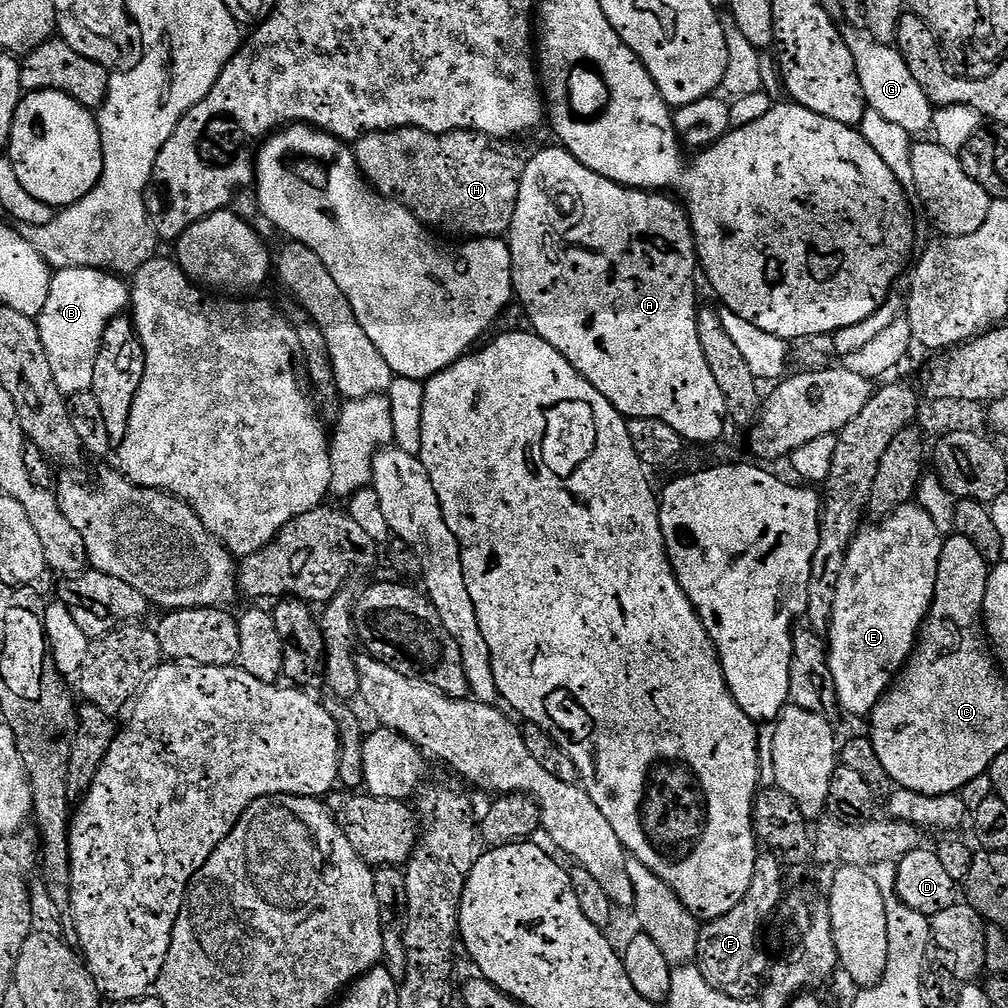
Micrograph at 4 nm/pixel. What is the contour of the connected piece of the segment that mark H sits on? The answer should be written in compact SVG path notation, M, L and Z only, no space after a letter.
M395 128L385 132L371 132L363 136L361 140L355 141L354 155L360 175L376 189L379 195L385 196L387 200L399 202L406 210L410 210L416 215L421 224L429 229L435 230L437 233L449 232L452 236L464 236L460 238L467 238L468 240L490 240L503 237L507 233L508 227L514 222L514 210L518 206L518 190L522 182L525 161L522 159L522 156L520 160L519 154L511 148L512 146L511 143L503 140L494 140L481 132L441 132L437 134L435 132L427 132L421 128Z

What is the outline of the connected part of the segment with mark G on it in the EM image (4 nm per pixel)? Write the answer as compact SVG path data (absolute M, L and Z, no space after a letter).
M851 26L845 27L843 34L850 54L854 54L854 66L858 70L858 82L862 82L865 105L871 111L882 114L886 122L894 122L894 126L902 126L902 130L906 130L909 134L927 133L932 127L934 105L928 101L926 94L922 94L922 86L914 82L914 74L910 74L910 66L906 66L900 49L892 44L879 44L872 36L868 36L865 32L858 32Z

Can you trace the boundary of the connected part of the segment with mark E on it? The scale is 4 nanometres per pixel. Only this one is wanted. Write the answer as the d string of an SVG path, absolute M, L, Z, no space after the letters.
M916 502L902 506L882 521L861 527L852 540L838 584L838 598L834 600L832 625L826 633L828 665L830 674L834 674L836 687L834 699L850 715L871 717L874 706L887 694L893 680L908 663L908 657L916 647L920 627L928 617L936 596L945 543L938 526L934 526L934 518L930 518L930 514L926 514L926 510Z

